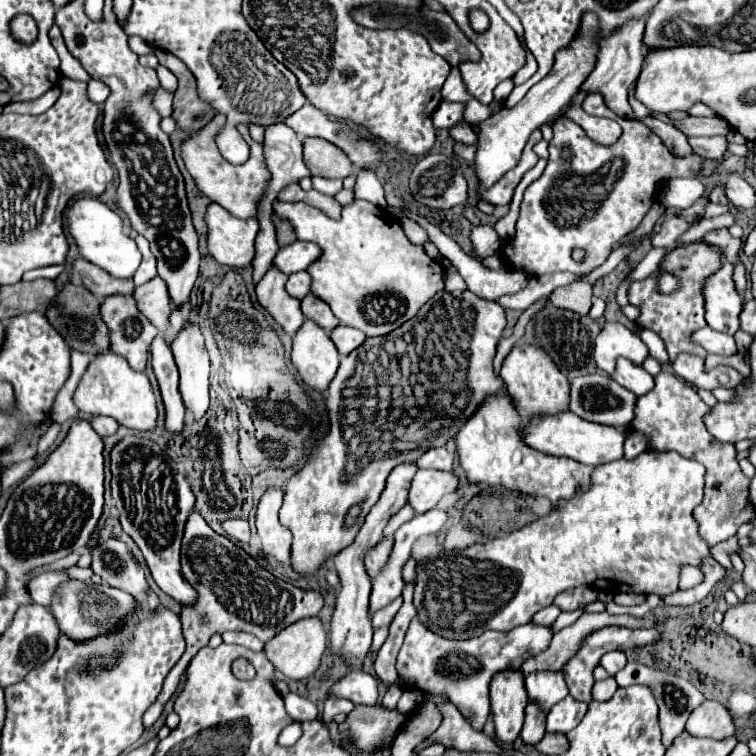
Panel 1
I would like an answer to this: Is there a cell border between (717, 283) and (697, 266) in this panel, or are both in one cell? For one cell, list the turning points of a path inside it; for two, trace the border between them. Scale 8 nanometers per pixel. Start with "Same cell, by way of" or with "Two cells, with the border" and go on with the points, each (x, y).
Two cells, with the border (707, 325), (703, 283), (710, 274), (715, 274), (720, 269), (724, 258)

